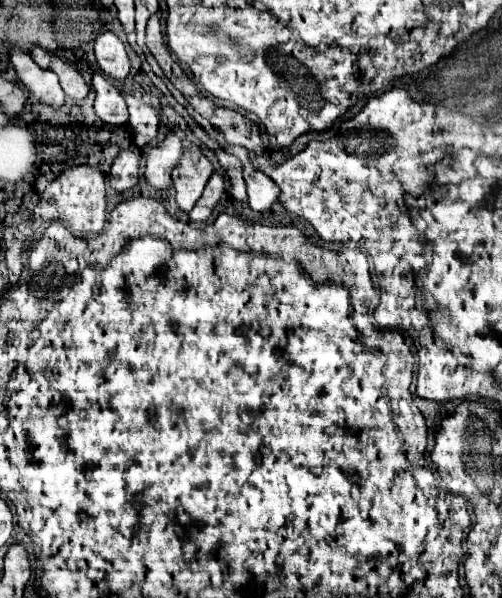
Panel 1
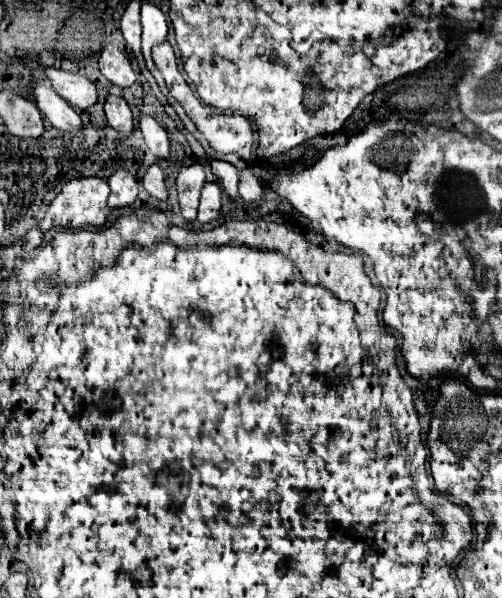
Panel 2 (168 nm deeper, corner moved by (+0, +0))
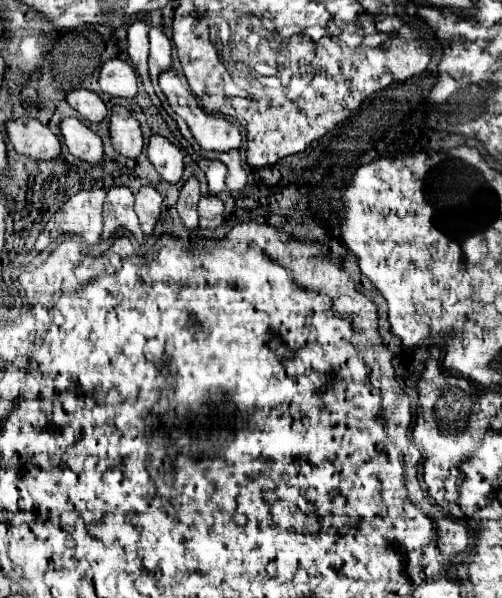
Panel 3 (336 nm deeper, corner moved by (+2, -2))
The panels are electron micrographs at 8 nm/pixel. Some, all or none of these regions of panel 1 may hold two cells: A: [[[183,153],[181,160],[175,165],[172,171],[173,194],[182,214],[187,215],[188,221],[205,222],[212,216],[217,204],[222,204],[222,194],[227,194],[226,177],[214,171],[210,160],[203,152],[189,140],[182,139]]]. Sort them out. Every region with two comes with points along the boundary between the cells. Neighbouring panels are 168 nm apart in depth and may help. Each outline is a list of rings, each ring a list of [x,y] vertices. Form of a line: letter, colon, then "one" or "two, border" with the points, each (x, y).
A: two, border (214, 171), (207, 179), (201, 196), (187, 215)

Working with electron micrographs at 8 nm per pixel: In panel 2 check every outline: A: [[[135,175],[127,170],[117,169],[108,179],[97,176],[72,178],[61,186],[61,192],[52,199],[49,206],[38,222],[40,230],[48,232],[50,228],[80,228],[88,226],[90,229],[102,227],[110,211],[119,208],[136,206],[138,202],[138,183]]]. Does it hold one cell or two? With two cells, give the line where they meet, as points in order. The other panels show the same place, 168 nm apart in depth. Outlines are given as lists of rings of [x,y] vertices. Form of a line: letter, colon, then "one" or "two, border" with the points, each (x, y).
A: two, border (107, 179), (110, 190), (106, 198), (106, 205), (109, 211)

